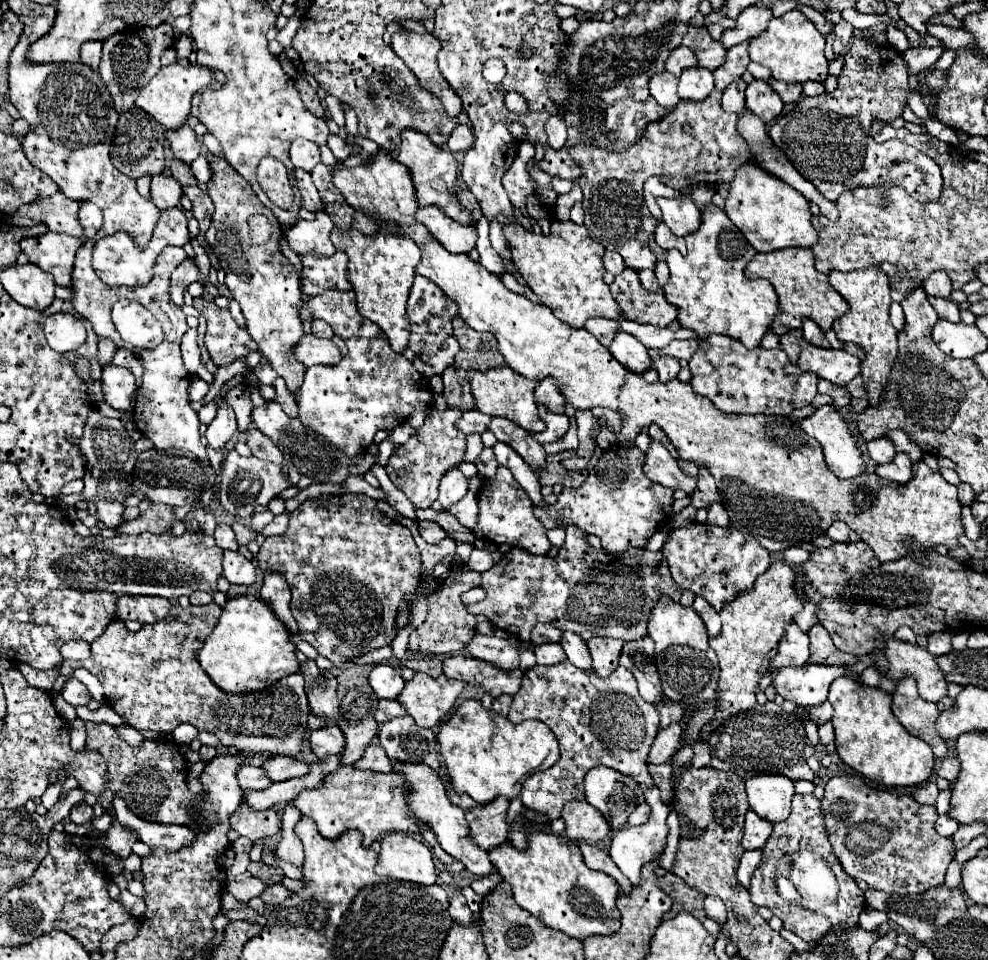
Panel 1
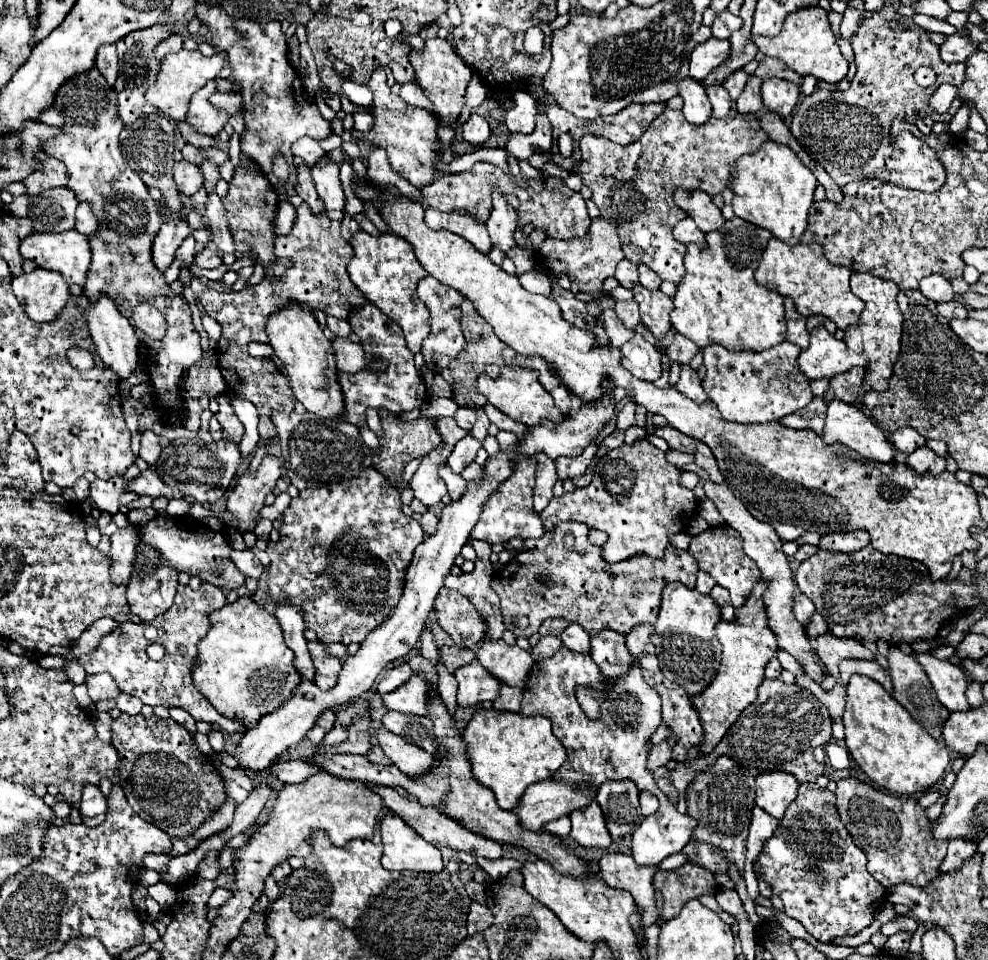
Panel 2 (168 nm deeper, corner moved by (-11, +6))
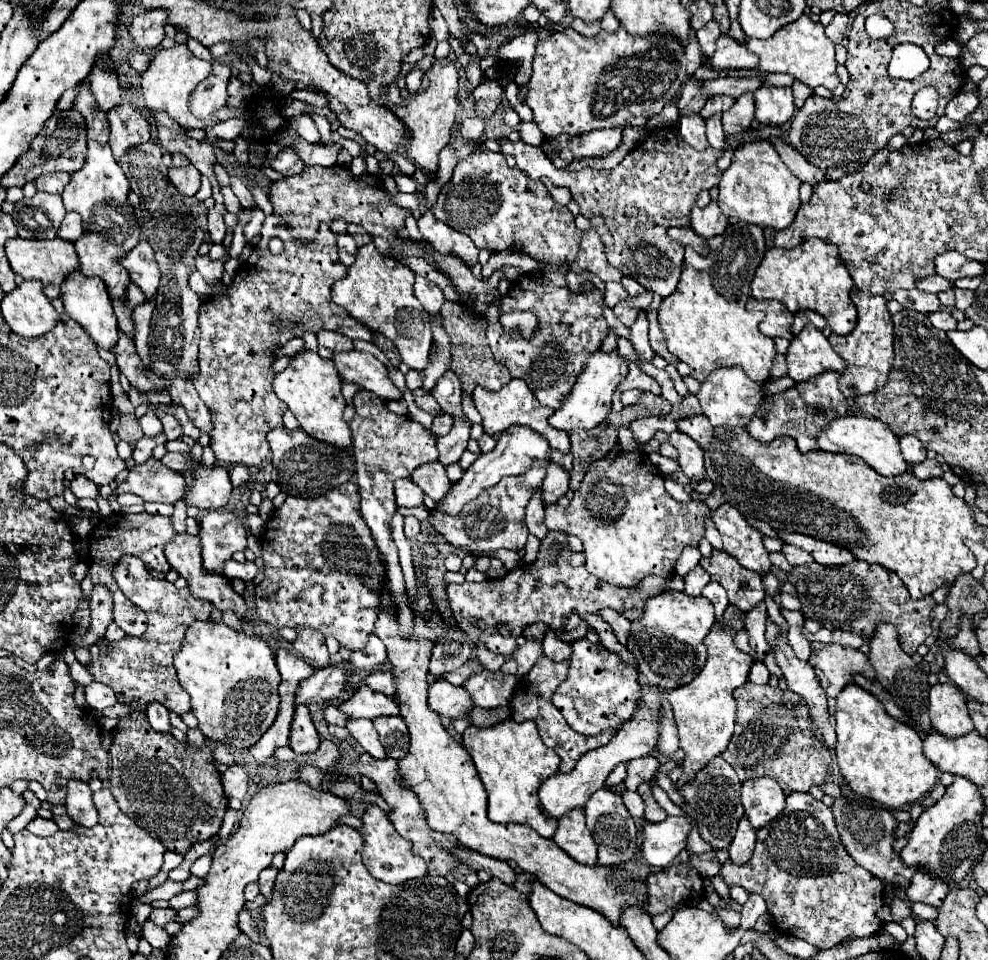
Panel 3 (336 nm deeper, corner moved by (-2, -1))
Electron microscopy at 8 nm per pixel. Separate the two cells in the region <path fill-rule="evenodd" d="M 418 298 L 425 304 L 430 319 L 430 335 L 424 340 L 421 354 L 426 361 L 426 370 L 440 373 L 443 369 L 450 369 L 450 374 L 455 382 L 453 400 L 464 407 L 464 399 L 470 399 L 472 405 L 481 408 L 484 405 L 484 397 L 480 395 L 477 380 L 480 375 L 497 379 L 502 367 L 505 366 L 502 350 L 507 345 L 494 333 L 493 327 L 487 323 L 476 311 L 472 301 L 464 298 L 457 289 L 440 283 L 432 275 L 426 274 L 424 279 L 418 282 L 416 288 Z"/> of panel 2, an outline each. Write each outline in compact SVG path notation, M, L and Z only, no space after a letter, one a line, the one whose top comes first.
M426 274L424 279L418 282L416 288L418 298L425 304L430 319L430 335L424 340L421 354L426 361L426 370L431 370L433 373L440 373L446 369L451 361L458 356L465 345L465 338L461 328L461 303L464 296L457 289L440 283L438 279L432 275Z
M464 298L461 303L461 328L465 338L465 345L462 346L458 356L448 366L453 382L455 382L453 400L459 407L464 407L464 405L468 405L468 403L464 403L464 399L470 399L472 405L478 405L478 408L481 408L486 399L478 392L478 377L486 375L489 378L497 379L500 376L502 367L505 366L502 350L507 348L507 345L498 338L493 327L481 317L472 301L468 298Z

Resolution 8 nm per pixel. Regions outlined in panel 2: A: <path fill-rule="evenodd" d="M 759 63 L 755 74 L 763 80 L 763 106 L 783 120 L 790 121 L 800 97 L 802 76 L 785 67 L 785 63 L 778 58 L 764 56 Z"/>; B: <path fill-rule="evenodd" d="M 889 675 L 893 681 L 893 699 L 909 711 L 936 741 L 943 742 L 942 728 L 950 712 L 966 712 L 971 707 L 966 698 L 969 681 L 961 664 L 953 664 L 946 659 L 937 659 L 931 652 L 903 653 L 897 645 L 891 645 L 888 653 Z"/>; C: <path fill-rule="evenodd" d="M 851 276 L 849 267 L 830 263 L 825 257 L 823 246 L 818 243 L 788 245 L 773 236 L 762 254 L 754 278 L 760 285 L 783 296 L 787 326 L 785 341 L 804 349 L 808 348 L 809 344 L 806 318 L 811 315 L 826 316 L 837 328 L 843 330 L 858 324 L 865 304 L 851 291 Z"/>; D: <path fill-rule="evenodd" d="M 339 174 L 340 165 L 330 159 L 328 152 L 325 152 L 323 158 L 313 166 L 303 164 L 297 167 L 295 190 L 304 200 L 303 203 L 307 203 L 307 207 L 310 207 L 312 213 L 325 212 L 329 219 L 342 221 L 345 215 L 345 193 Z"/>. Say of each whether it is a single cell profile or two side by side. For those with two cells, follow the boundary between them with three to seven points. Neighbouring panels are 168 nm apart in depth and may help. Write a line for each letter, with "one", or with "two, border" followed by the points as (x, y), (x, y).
A: two, border (763, 80), (768, 77), (783, 78), (798, 86)
B: two, border (913, 654), (916, 661), (927, 674), (928, 681), (938, 701), (950, 711)
C: two, border (784, 298), (788, 296), (795, 308), (805, 318)
D: two, border (311, 166), (310, 176), (325, 211)

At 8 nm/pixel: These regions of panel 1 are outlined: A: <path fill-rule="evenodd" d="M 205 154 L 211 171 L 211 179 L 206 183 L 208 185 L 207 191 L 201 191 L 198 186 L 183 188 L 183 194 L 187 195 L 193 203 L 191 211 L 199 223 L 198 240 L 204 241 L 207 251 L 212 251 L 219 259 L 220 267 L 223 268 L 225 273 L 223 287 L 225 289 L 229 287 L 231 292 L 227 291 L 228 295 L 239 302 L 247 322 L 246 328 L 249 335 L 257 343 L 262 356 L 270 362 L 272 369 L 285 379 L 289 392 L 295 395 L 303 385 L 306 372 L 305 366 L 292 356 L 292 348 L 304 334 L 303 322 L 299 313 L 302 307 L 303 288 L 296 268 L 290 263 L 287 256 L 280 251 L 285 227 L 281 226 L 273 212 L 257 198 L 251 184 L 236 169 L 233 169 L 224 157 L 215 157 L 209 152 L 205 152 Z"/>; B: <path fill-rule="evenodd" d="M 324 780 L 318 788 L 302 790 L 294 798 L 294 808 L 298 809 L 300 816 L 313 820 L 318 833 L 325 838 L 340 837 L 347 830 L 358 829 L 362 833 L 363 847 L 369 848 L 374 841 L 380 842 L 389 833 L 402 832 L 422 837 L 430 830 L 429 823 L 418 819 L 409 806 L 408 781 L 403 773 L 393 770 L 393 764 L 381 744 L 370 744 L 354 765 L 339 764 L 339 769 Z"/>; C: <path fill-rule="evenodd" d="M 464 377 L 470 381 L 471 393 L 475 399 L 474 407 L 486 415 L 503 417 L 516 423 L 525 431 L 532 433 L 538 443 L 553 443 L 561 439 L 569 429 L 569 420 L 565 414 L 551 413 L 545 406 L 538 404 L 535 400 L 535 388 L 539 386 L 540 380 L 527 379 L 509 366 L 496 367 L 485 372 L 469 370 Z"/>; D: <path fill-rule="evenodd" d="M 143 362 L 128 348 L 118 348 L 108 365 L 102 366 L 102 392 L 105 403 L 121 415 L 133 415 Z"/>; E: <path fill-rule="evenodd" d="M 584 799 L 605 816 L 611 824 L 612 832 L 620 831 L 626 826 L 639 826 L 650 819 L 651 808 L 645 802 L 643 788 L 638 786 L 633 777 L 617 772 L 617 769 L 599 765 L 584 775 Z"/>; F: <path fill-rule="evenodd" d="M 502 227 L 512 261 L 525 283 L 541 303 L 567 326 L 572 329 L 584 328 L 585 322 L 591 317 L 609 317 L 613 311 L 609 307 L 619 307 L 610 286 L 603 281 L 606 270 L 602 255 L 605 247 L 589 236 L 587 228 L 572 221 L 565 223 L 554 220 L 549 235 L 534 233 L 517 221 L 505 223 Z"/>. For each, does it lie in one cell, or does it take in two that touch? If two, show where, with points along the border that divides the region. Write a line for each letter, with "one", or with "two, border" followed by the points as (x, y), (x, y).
A: two, border (205, 192), (212, 202), (213, 211), (208, 228), (204, 233), (204, 240)
B: two, border (353, 765), (360, 770), (372, 769), (382, 772), (386, 772), (389, 769), (392, 770)
C: two, border (538, 404), (537, 414), (545, 426), (543, 430), (532, 434)
D: two, border (112, 361), (117, 366), (127, 368), (137, 382)
E: two, border (644, 802), (641, 802), (630, 813), (627, 819), (628, 825)
F: one

